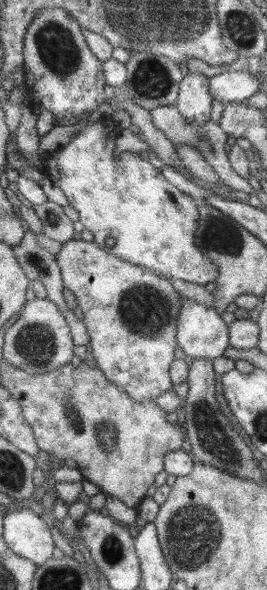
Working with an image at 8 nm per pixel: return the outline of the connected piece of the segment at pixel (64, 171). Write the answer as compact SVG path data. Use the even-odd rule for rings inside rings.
M105 118L101 122L93 122L81 128L77 134L73 134L71 142L53 153L46 153L39 176L49 177L51 185L57 185L63 190L69 205L79 212L85 229L94 234L93 243L101 249L166 278L173 277L202 286L215 282L218 265L193 243L199 219L195 201L187 193L173 186L165 179L160 169L142 159L139 153L125 152L115 157L116 140L121 130L112 118ZM107 239L113 239L111 247L107 247Z

